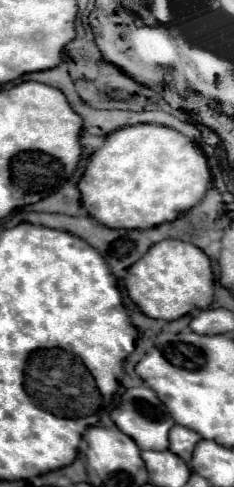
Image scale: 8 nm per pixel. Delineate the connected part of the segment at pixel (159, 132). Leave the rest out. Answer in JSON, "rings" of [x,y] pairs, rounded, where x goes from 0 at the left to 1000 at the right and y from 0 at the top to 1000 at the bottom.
{"rings":[[[581,255],[581,259],[538,259],[462,275],[453,296],[385,320],[385,337],[372,339],[359,361],[333,374],[333,390],[350,394],[359,427],[427,460],[462,468],[615,472],[701,456],[744,456],[795,431],[838,423],[872,407],[897,382],[897,370],[906,361],[897,361],[880,320],[829,296],[829,287],[692,255]]]}

